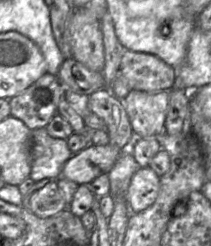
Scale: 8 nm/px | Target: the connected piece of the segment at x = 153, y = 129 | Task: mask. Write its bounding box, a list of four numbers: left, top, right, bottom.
[123,90,169,138]

